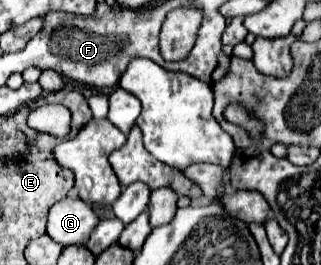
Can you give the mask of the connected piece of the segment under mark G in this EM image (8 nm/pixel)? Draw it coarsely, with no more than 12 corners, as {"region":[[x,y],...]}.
{"region":[[78,198],[50,208],[48,236],[86,244],[98,216]]}

